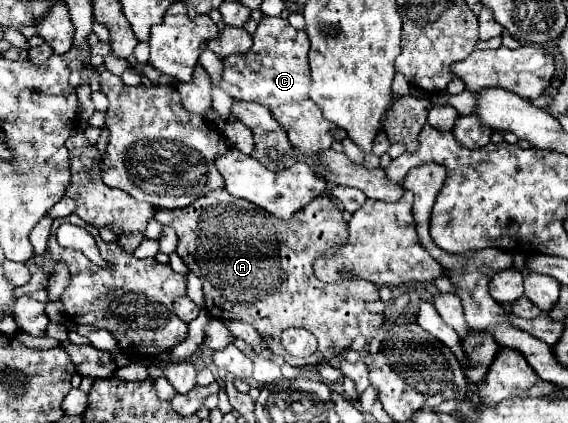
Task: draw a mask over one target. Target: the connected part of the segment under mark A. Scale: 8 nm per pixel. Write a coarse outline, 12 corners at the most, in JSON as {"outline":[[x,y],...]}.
{"outline":[[219,188],[159,210],[213,318],[305,328],[341,354],[385,324],[317,256],[349,226],[329,196],[281,220]]}

